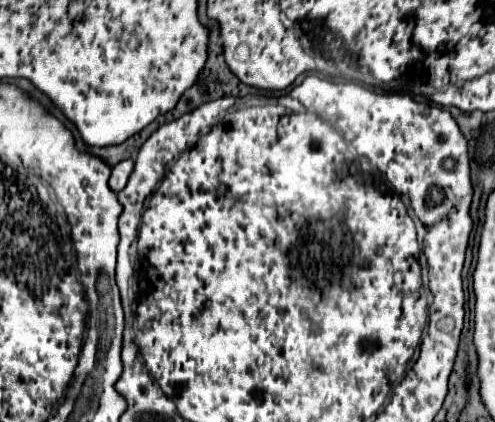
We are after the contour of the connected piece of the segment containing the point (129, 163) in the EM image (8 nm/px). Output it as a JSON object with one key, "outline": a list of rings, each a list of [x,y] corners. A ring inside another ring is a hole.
{"outline":[[[126,159],[126,161],[118,163],[116,167],[112,167],[112,175],[110,175],[110,181],[108,181],[112,191],[120,191],[122,187],[126,187],[126,181],[132,173],[132,167],[134,167],[132,159]]]}

